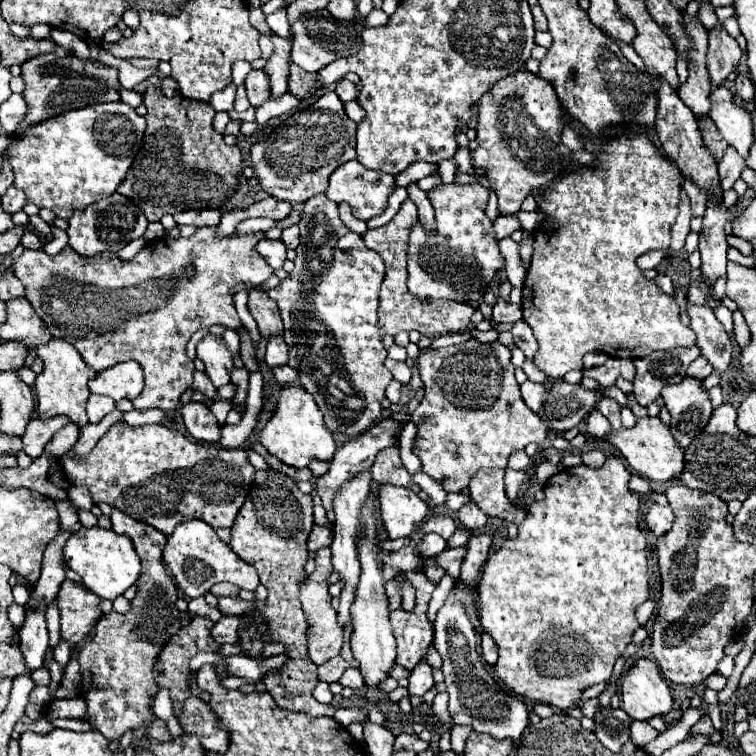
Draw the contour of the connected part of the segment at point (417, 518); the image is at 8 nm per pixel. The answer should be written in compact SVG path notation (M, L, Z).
M381 485L379 487L379 503L383 525L389 533L389 539L409 537L429 515L429 507L419 499L417 493L405 487Z

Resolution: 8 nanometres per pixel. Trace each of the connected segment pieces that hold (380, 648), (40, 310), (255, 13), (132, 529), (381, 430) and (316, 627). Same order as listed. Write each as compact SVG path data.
M369 495L369 499L363 505L363 515L359 523L359 539L357 539L357 553L361 561L361 581L357 587L355 601L351 605L351 619L353 619L351 651L353 651L353 657L359 661L359 671L369 689L375 689L381 679L387 679L387 673L395 663L395 637L393 637L393 629L389 623L385 581L377 565L379 561L377 547L379 547L379 537L377 537L377 519L375 519L375 499Z
M201 227L193 237L185 239L185 237L179 237L179 239L157 239L157 241L151 241L147 243L131 261L123 261L119 259L115 253L101 253L101 255L93 255L93 257L81 257L77 253L71 251L71 247L65 247L63 251L59 251L57 255L47 255L43 251L31 251L31 249L25 249L25 253L19 257L19 261L15 263L15 273L17 277L21 279L21 283L25 285L25 295L29 299L29 303L33 305L33 309L37 311L37 315L41 317L41 321L47 325L47 329L51 331L51 335L55 339L65 339L67 343L71 343L79 353L81 353L81 359L85 359L85 363L93 369L93 371L105 371L109 367L113 367L115 363L121 363L121 361L137 361L141 367L143 367L143 373L145 373L145 387L143 387L143 393L133 399L133 407L135 409L163 409L163 411L171 411L171 409L177 409L179 405L179 395L193 383L193 373L195 373L195 367L193 367L193 361L187 357L185 353L185 345L187 341L191 339L191 335L199 329L209 329L211 325L223 325L225 329L233 329L237 333L241 333L241 319L237 317L237 311L235 311L235 305L233 305L233 297L229 295L231 287L235 287L237 283L251 283L251 285L261 285L263 281L267 281L271 275L273 275L273 269L265 263L265 259L261 259L261 255L253 249L261 239L265 239L265 235L261 231L257 233L243 233L243 235L229 235L225 239L219 239L215 235L215 227Z
M251 9L251 25L255 29L259 29L261 33L267 33L267 35L273 35L273 31L269 29L269 25L265 23L265 15L261 9Z
M111 509L111 523L115 533L131 537L141 557L143 573L137 579L137 597L131 601L131 611L125 615L115 611L103 615L95 625L95 637L91 637L91 641L77 653L83 677L81 695L87 701L87 721L107 739L121 739L123 733L149 723L145 731L147 739L169 741L171 735L165 721L157 719L151 711L151 699L159 691L153 679L153 665L163 645L181 629L179 611L175 609L177 587L163 565L163 547L167 537L117 509Z
M383 419L383 421L379 421L377 425L373 425L369 431L365 431L361 437L349 439L347 443L343 443L343 447L339 447L339 449L335 451L333 459L329 461L329 471L327 471L325 475L321 475L321 477L315 481L315 493L321 497L323 507L325 507L327 511L333 509L333 499L335 499L337 491L341 489L341 483L353 479L353 475L357 475L357 473L361 473L361 471L367 471L367 469L373 465L373 459L375 459L375 455L377 455L381 449L395 445L397 435L399 435L399 427L401 427L401 425L399 425L397 421L393 421L393 419Z
M321 549L315 555L315 573L309 575L303 583L301 583L301 603L303 603L303 611L309 623L309 657L315 665L323 665L329 659L337 657L341 647L343 647L343 629L337 623L337 611L331 607L331 595L329 595L329 587L327 587L327 577L331 575L333 567L331 567L331 551L329 549Z

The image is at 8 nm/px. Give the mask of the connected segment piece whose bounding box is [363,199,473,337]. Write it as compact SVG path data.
M405 201L399 209L399 213L389 221L387 225L363 233L363 241L369 249L377 251L383 261L385 261L385 279L381 285L381 303L379 303L379 327L381 335L395 335L399 331L419 331L425 337L439 337L445 333L459 333L467 331L471 325L471 315L473 307L465 303L455 303L455 301L445 301L445 299L427 299L419 301L407 291L407 241L409 241L409 227L417 221L417 207L413 201Z

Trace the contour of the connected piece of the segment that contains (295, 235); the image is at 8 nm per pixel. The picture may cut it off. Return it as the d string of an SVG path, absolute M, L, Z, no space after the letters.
M291 225L291 227L283 229L281 241L285 243L287 249L295 249L295 247L299 245L299 227L297 227L297 225Z

